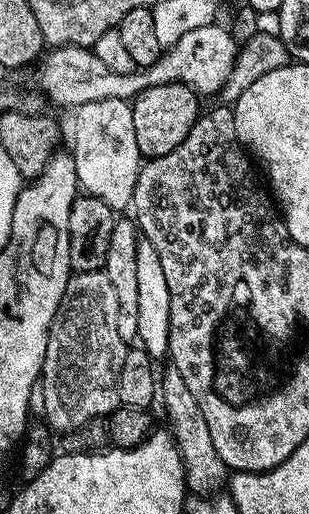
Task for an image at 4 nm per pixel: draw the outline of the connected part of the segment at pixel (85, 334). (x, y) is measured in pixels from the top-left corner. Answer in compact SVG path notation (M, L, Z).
M104 269L95 272L74 273L69 279L63 300L53 317L47 340L47 352L41 365L39 402L45 405L44 421L57 432L88 426L104 419L121 405L119 400L119 372L123 372L123 360L127 344L119 336L119 300L115 300L115 288Z

